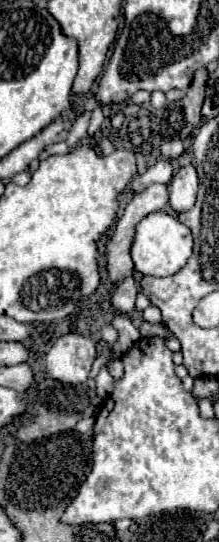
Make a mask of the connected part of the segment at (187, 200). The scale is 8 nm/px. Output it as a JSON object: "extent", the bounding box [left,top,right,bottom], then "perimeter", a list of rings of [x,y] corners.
{"extent":[169,164,199,214],"perimeter":[[[191,164],[179,168],[179,172],[173,174],[173,178],[169,182],[169,206],[177,214],[193,208],[197,186],[199,186],[199,180],[197,180],[195,168]]]}

